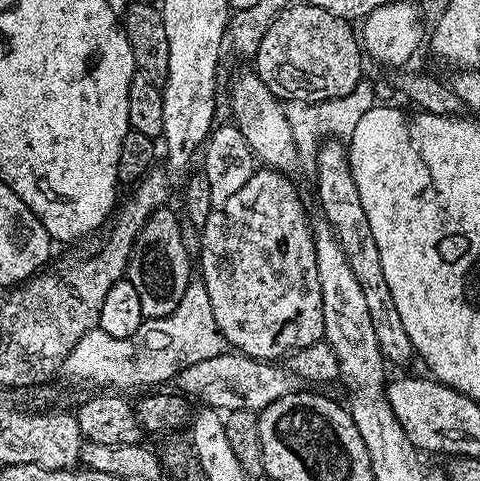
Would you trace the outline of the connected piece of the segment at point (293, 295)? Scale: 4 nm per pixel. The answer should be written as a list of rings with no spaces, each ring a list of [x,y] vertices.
[[[266,167],[256,168],[254,175],[237,191],[237,195],[225,199],[225,203],[211,210],[209,219],[201,227],[201,236],[197,241],[197,254],[199,253],[199,269],[203,286],[209,291],[209,303],[213,303],[213,319],[223,335],[224,342],[232,350],[255,357],[258,361],[278,362],[286,358],[301,347],[309,347],[309,343],[317,343],[324,340],[323,336],[323,312],[321,311],[321,283],[317,280],[317,251],[315,250],[315,234],[312,222],[307,222],[307,213],[303,210],[303,201],[295,190],[292,178],[288,174],[281,173],[277,169]]]

